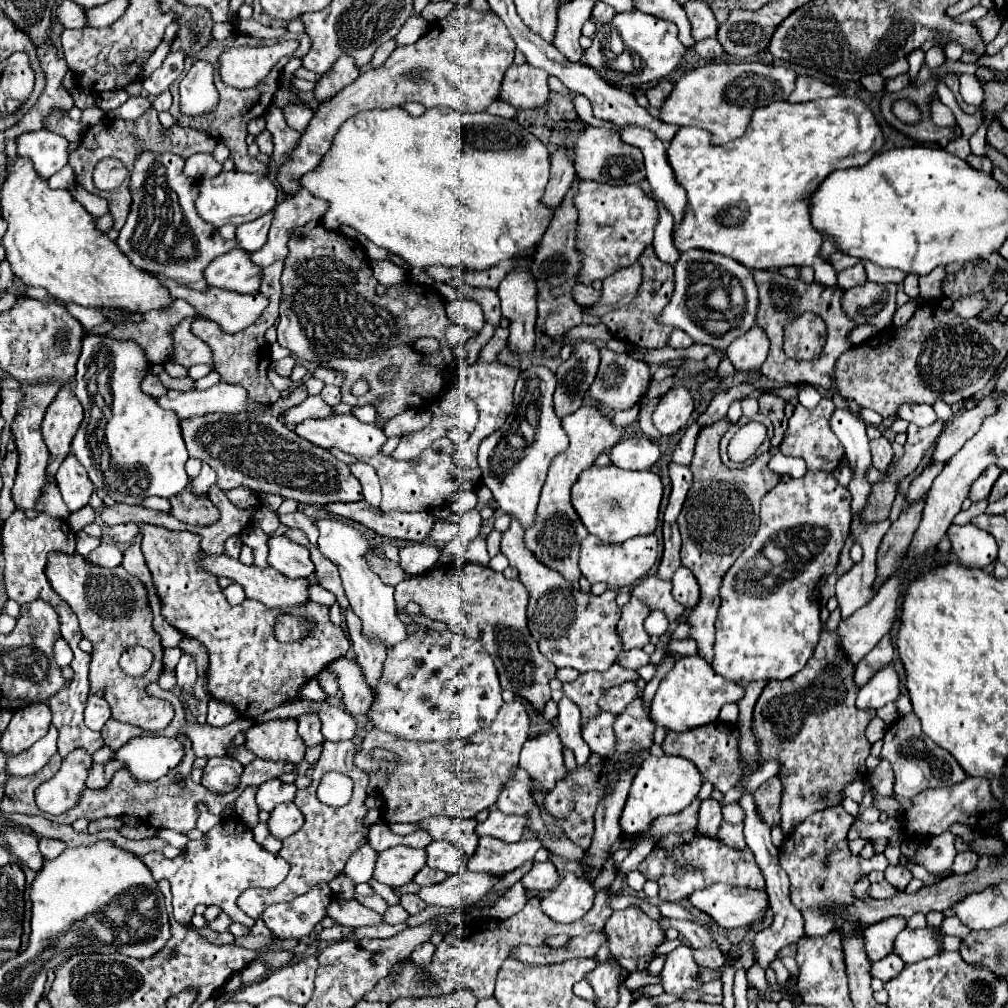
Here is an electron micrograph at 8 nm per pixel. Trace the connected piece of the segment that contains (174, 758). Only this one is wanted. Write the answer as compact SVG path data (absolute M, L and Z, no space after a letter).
M152 735L128 741L116 751L116 759L124 761L138 781L156 781L172 771L182 761L184 753L184 745L178 739Z

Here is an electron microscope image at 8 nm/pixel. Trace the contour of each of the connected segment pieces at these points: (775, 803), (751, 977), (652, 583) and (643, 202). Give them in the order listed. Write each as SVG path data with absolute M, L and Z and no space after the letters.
M766 781L754 793L754 801L758 803L758 815L762 815L762 819L766 819L766 823L770 823L770 827L780 825L782 789L784 787L780 781Z
M752 965L752 967L746 971L746 975L748 975L748 983L750 983L752 987L756 987L760 993L772 991L772 987L770 987L770 985L766 983L766 979L764 979L764 971L762 971L762 967Z
M656 573L642 577L636 587L632 589L638 599L642 599L650 609L660 609L666 613L668 621L676 621L684 607L672 599L672 583L666 579L660 579Z
M580 181L574 195L574 207L578 209L578 253L582 255L578 283L590 285L596 279L606 279L622 267L630 267L652 243L654 227L658 223L658 209L656 201L638 185L610 187L594 181Z

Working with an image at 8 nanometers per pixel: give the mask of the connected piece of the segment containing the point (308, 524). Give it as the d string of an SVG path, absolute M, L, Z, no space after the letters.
M294 511L294 513L286 513L286 515L278 515L280 517L280 523L286 523L286 527L296 527L296 529L302 529L310 543L316 545L316 539L318 539L318 529L314 527L314 521L310 521L302 511Z

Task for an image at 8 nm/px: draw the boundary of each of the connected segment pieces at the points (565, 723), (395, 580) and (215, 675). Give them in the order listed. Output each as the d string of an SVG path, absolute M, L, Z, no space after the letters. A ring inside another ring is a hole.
M566 695L558 701L558 732L562 744L573 751L578 766L584 765L591 751L581 737L580 719L581 712L578 705L574 705Z
M374 551L366 553L366 561L370 563L370 559L374 559L374 573L386 583L386 585L398 585L404 579L404 571L398 563L390 561L390 559L382 559L378 555L374 555Z
M140 525L140 529L142 553L162 601L162 615L180 633L198 639L208 647L208 691L214 699L232 703L240 717L256 719L262 711L294 701L304 683L308 683L334 659L346 655L350 641L344 629L330 621L326 605L310 601L306 607L280 611L262 607L258 601L244 599L240 605L232 607L226 601L218 579L198 567L198 535L188 531L168 531L156 525ZM280 613L314 619L314 633L298 643L278 643L272 635L272 625Z

